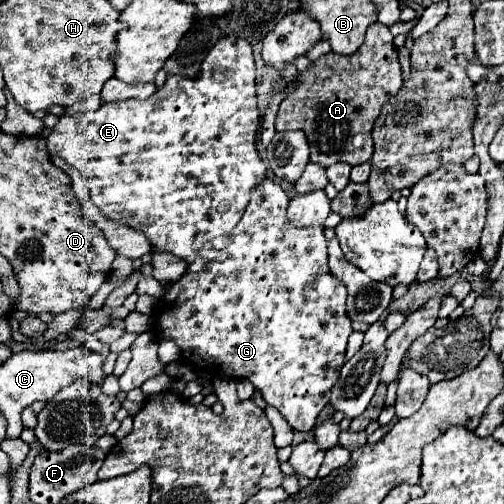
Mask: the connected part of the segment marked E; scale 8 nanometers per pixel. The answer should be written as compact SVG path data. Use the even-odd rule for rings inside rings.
M228 35L220 39L214 49L208 53L208 57L202 63L202 69L196 77L182 77L182 75L170 75L164 83L162 89L158 89L154 95L148 99L128 99L120 103L104 103L100 109L92 113L76 113L76 115L62 115L58 125L52 129L52 133L46 139L48 151L60 155L66 163L74 165L88 183L88 191L94 199L94 203L100 207L100 211L118 223L124 223L136 231L142 231L154 249L160 251L170 251L176 257L184 259L186 263L194 263L198 257L210 257L210 253L220 251L230 243L230 231L238 225L240 215L244 213L246 205L250 203L250 193L252 189L266 177L266 165L260 159L256 151L256 127L260 123L260 111L258 111L258 101L256 101L256 67L254 67L254 57L252 57L252 45L242 39Z

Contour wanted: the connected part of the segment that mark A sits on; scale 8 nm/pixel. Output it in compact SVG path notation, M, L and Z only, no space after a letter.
M382 23L370 25L366 39L362 47L354 55L338 55L338 53L328 53L320 57L312 67L302 73L298 81L298 89L290 95L284 97L278 109L276 117L276 131L304 131L306 139L310 143L310 161L330 167L334 163L348 163L348 165L360 165L370 161L374 145L372 145L372 127L374 121L380 115L382 105L398 93L402 85L402 73L400 73L400 63L398 63L398 49L392 43L392 33L388 27L382 27Z

